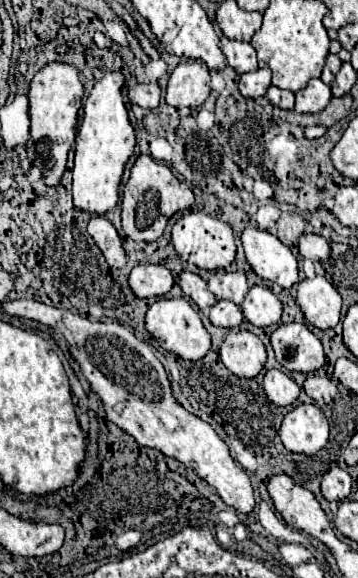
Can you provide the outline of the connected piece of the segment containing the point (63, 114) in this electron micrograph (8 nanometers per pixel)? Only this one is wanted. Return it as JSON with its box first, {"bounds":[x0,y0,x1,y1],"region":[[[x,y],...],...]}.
{"bounds":[29,61,83,185],"region":[[[53,61],[35,73],[29,87],[29,117],[31,117],[31,139],[35,141],[35,163],[43,171],[47,185],[57,185],[67,163],[67,153],[75,143],[77,113],[83,99],[83,83],[79,69],[69,63]]]}

